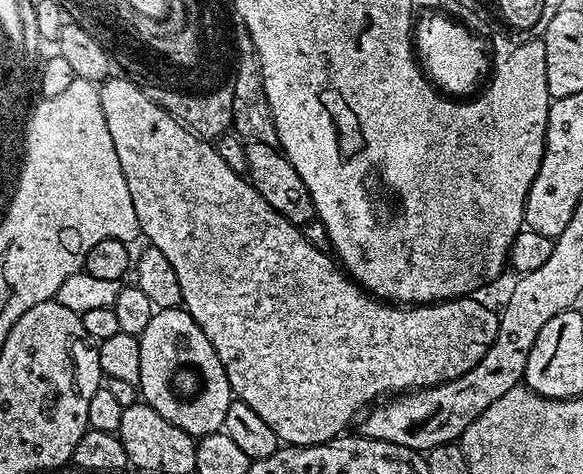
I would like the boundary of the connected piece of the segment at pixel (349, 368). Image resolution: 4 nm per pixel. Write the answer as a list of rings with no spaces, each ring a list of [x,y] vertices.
[[[109,76],[99,86],[100,102],[102,115],[106,115],[106,131],[110,131],[110,139],[114,139],[114,151],[118,151],[118,163],[122,167],[122,175],[126,175],[126,187],[130,187],[130,203],[134,203],[134,215],[138,215],[143,240],[158,247],[158,251],[162,251],[162,255],[166,255],[167,261],[174,266],[174,272],[178,274],[178,287],[182,287],[183,308],[188,310],[194,323],[202,327],[214,351],[218,351],[218,359],[222,359],[222,367],[226,371],[226,379],[230,383],[235,400],[251,407],[285,446],[316,445],[334,440],[349,428],[347,425],[352,420],[355,422],[362,411],[367,410],[373,403],[389,395],[407,393],[409,389],[425,389],[458,379],[458,375],[466,375],[466,371],[470,371],[470,367],[474,367],[478,359],[482,359],[482,355],[490,351],[494,335],[498,335],[500,326],[500,314],[495,308],[492,310],[490,306],[475,301],[477,298],[472,295],[455,297],[452,301],[434,301],[430,305],[402,305],[373,297],[361,289],[327,252],[324,254],[318,246],[311,245],[300,234],[303,232],[297,226],[278,215],[278,211],[274,211],[270,203],[262,199],[262,195],[258,195],[251,181],[226,167],[226,162],[222,160],[222,155],[218,155],[215,144],[197,137],[180,122],[175,121],[165,109],[158,107],[158,103],[154,103],[144,94],[139,84],[136,86],[134,82],[127,81],[127,76],[119,76]]]

